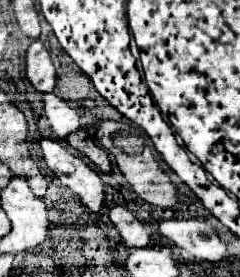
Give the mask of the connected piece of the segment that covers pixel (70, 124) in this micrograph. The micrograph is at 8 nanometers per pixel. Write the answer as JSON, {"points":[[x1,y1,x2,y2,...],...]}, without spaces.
{"points":[[47,93,43,97,43,103,45,103,47,119,49,119,49,123,51,123,57,137,65,139,69,133,73,133,73,131,77,131,81,127,81,119,79,119,77,111,71,109,67,105,67,101,61,99,59,95]]}

